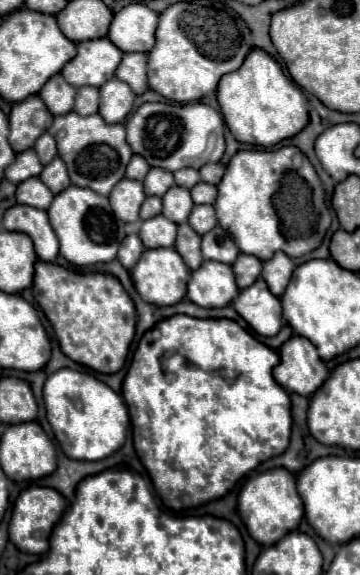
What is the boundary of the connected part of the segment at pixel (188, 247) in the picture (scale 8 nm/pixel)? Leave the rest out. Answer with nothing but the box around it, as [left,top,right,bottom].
[175,222,203,270]

